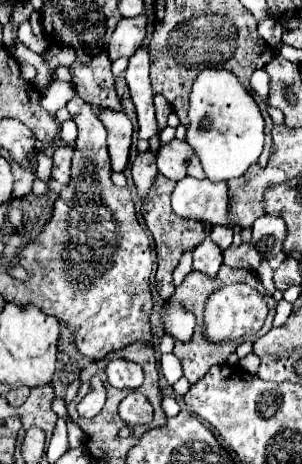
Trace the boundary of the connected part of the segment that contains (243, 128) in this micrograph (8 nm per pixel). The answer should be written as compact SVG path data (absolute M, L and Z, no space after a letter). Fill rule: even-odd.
M204 69L196 77L190 93L188 117L190 125L186 131L186 141L200 157L202 169L210 181L242 177L246 169L260 157L264 147L264 119L254 97L238 83L230 71Z

